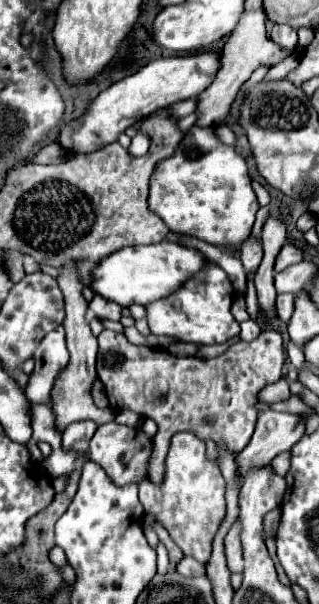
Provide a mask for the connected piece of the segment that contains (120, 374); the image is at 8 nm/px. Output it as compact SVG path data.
M102 330L98 334L98 378L104 384L108 402L112 410L132 410L136 412L140 418L152 418L158 424L158 434L156 434L156 446L152 450L152 458L148 464L148 472L150 478L156 482L162 482L162 474L164 474L164 456L168 452L168 438L174 432L196 432L202 434L206 430L204 426L204 418L212 416L214 424L208 428L208 436L212 440L224 440L228 444L230 452L240 452L252 432L254 432L254 424L256 424L256 394L260 392L260 388L264 388L266 384L272 384L276 380L280 380L282 376L282 364L286 360L284 346L282 346L282 338L276 330L264 330L254 342L234 342L222 356L216 356L212 360L204 360L204 358L180 358L180 356L172 356L170 352L162 350L162 348L150 348L150 346L136 346L130 344L126 340L124 334L116 334L112 330Z

